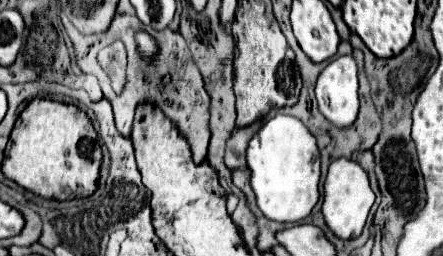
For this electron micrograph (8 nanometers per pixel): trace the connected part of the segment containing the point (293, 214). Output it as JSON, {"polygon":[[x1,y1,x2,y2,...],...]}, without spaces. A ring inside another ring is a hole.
{"polygon":[[292,115,272,117,270,121,266,121,260,127,256,137,252,137,252,141,248,145,246,159,248,159,248,169,252,171,252,189,256,193,258,209,268,219,280,221,280,223,296,223,296,221,302,221,310,215,310,211,314,209,314,205,320,199,320,191,318,191,318,183,320,183,320,149,316,145,314,135,308,131,308,127,304,127,304,123,300,123]]}

